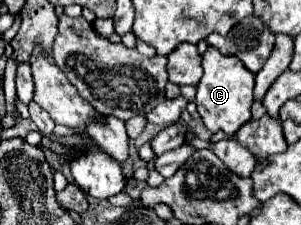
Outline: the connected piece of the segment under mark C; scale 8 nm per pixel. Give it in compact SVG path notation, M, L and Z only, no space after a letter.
M208 48L202 56L204 74L196 86L196 110L210 132L222 130L234 136L238 128L250 120L250 106L254 102L254 74L244 68L244 64L234 56L222 56L216 48Z

